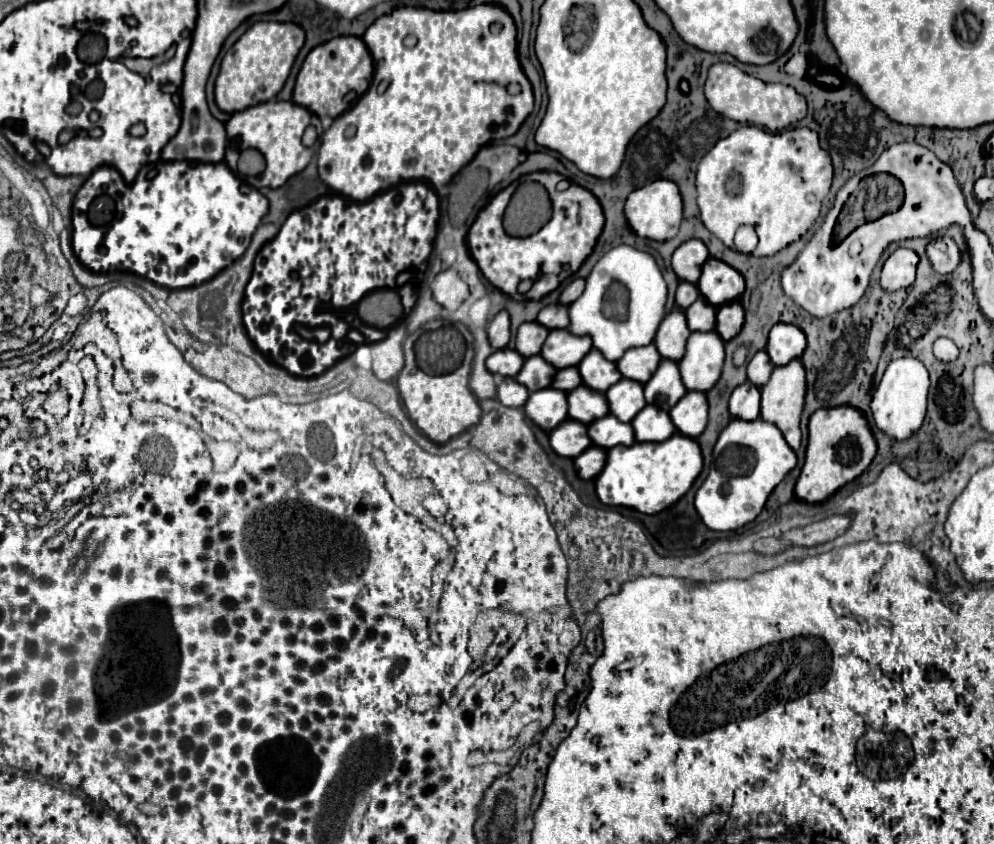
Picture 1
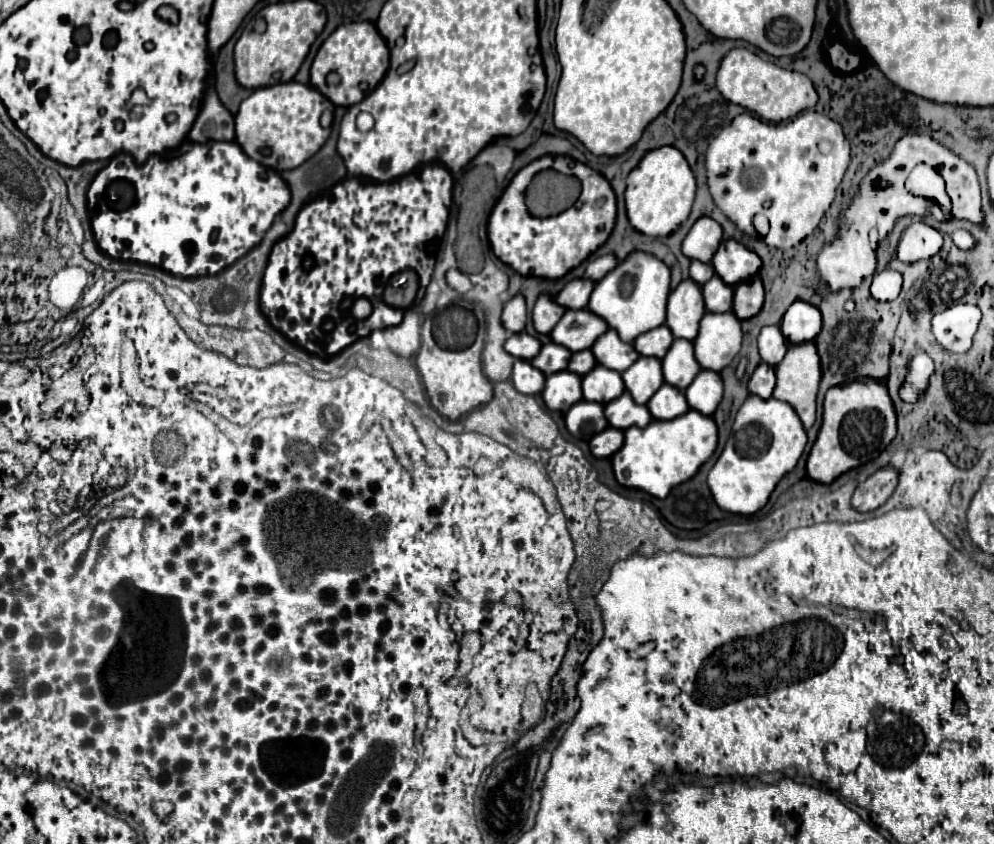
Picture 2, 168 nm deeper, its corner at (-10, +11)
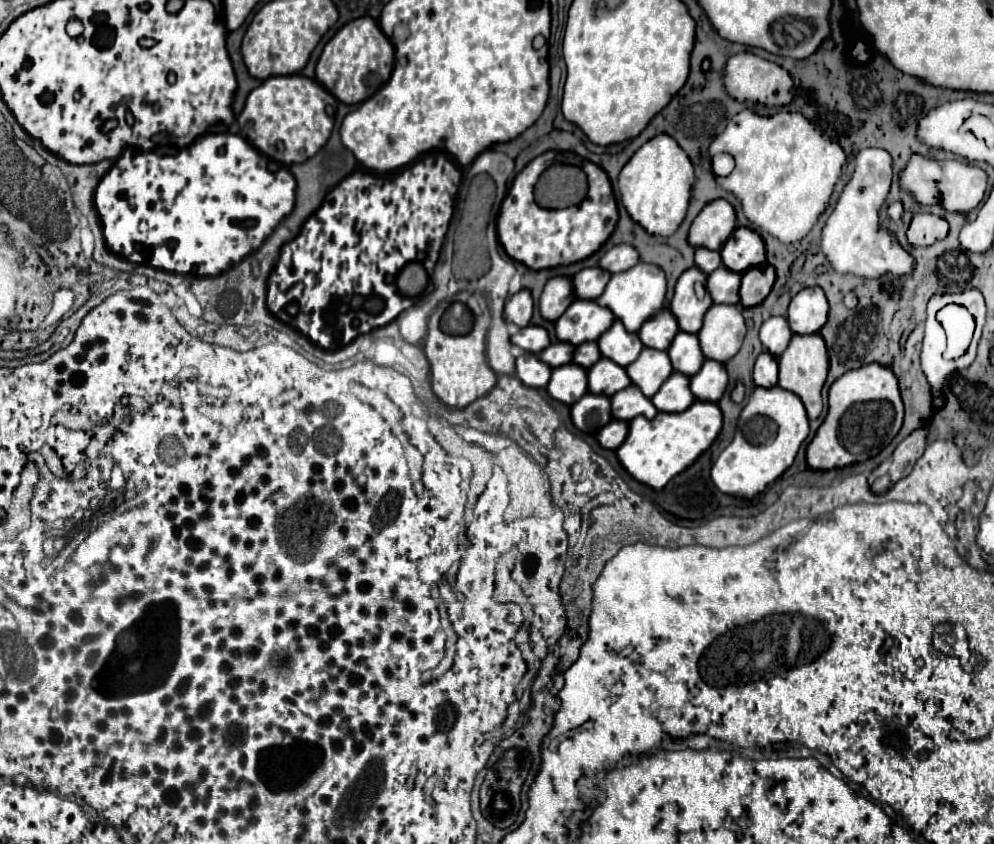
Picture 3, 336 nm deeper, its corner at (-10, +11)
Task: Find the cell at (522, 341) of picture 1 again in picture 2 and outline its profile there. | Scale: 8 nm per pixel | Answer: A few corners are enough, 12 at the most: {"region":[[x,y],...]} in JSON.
{"region":[[540,295],[532,311],[536,331],[548,335],[566,309]]}

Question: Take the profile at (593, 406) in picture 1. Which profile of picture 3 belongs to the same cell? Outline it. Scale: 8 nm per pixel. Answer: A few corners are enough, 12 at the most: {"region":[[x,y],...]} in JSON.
{"region":[[606,357],[588,369],[588,391],[612,397],[632,381]]}

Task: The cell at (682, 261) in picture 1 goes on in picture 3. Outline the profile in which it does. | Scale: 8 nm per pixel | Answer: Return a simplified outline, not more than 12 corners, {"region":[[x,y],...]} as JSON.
{"region":[[724,199],[694,219],[688,241],[694,249],[718,251],[734,229],[736,215]]}

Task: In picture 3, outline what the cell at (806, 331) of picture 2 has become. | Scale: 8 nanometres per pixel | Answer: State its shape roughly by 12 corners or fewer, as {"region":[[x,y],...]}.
{"region":[[820,287],[802,289],[788,307],[792,333],[818,333],[828,301]]}

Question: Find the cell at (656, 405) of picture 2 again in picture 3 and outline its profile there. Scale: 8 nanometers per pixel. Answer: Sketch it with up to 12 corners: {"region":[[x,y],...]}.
{"region":[[672,373],[652,397],[658,411],[680,413],[694,403],[690,379]]}

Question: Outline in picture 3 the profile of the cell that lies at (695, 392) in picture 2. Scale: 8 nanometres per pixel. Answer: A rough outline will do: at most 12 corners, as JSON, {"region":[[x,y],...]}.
{"region":[[706,359],[690,379],[698,401],[716,403],[728,385],[722,363]]}

